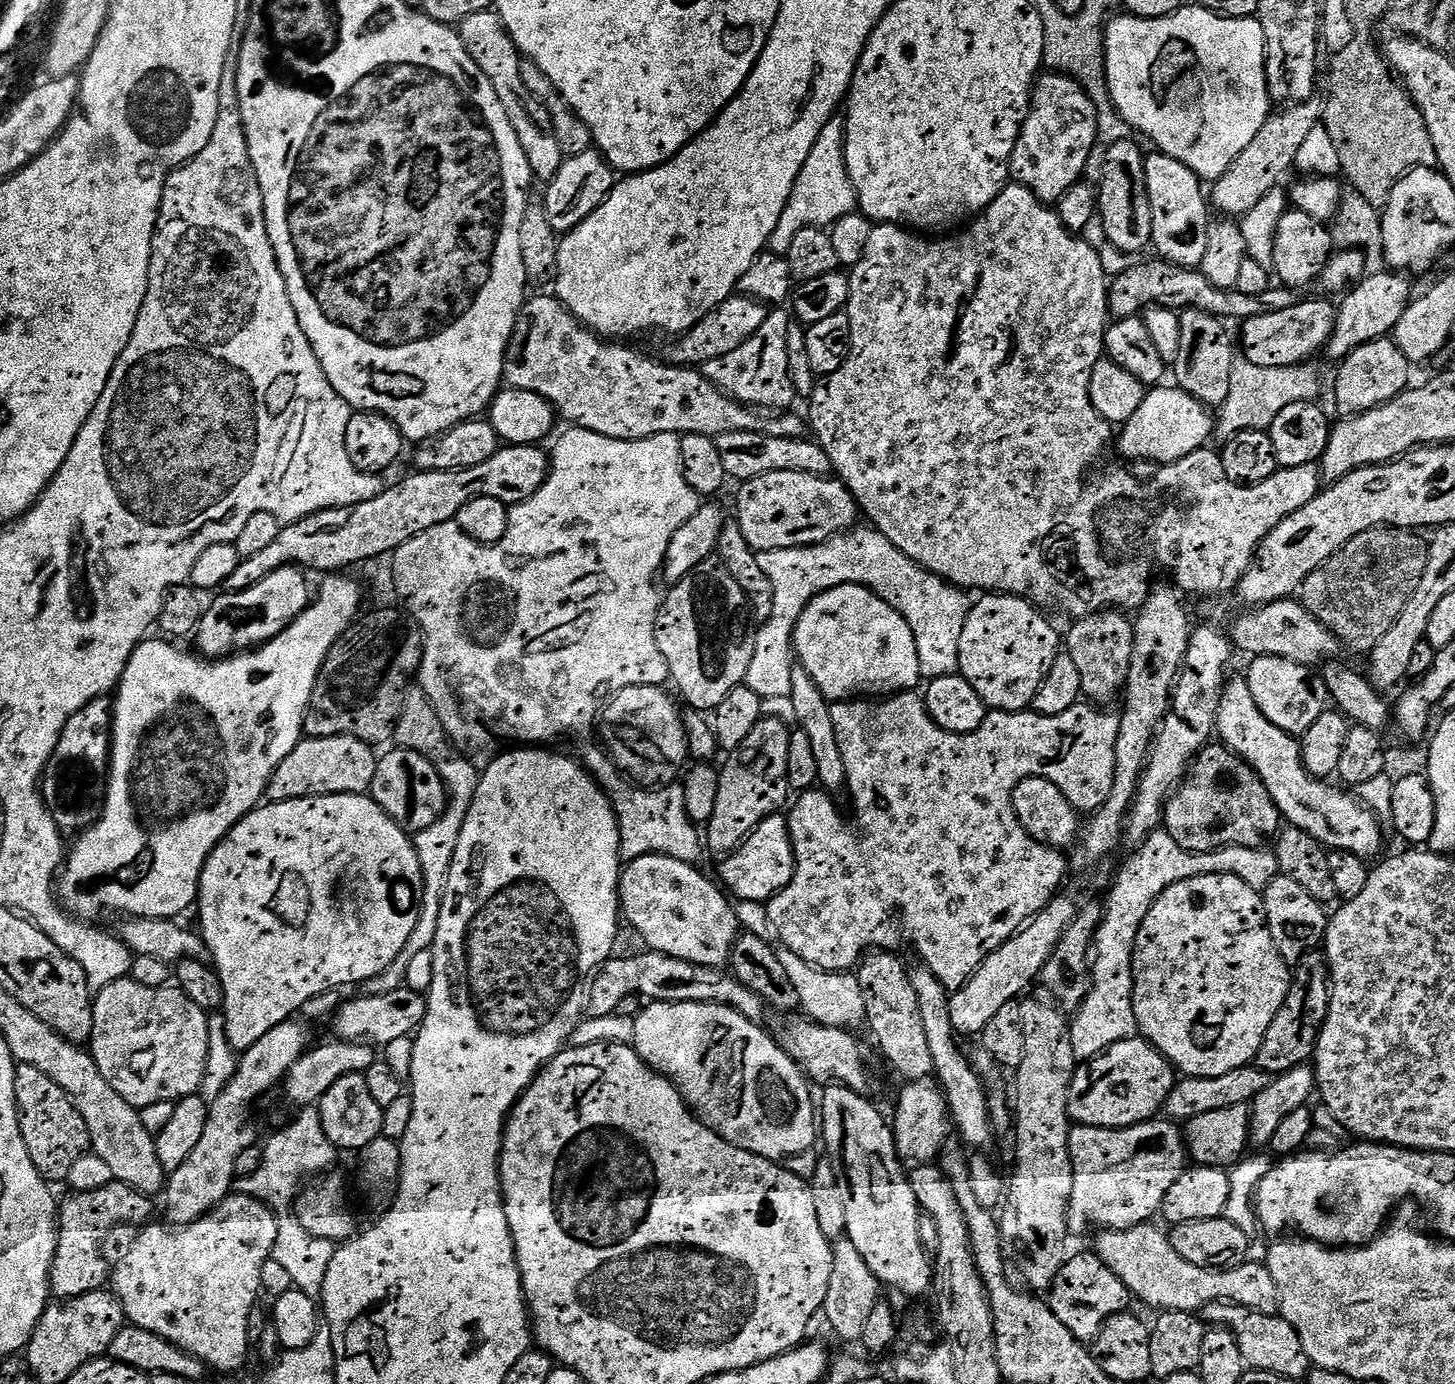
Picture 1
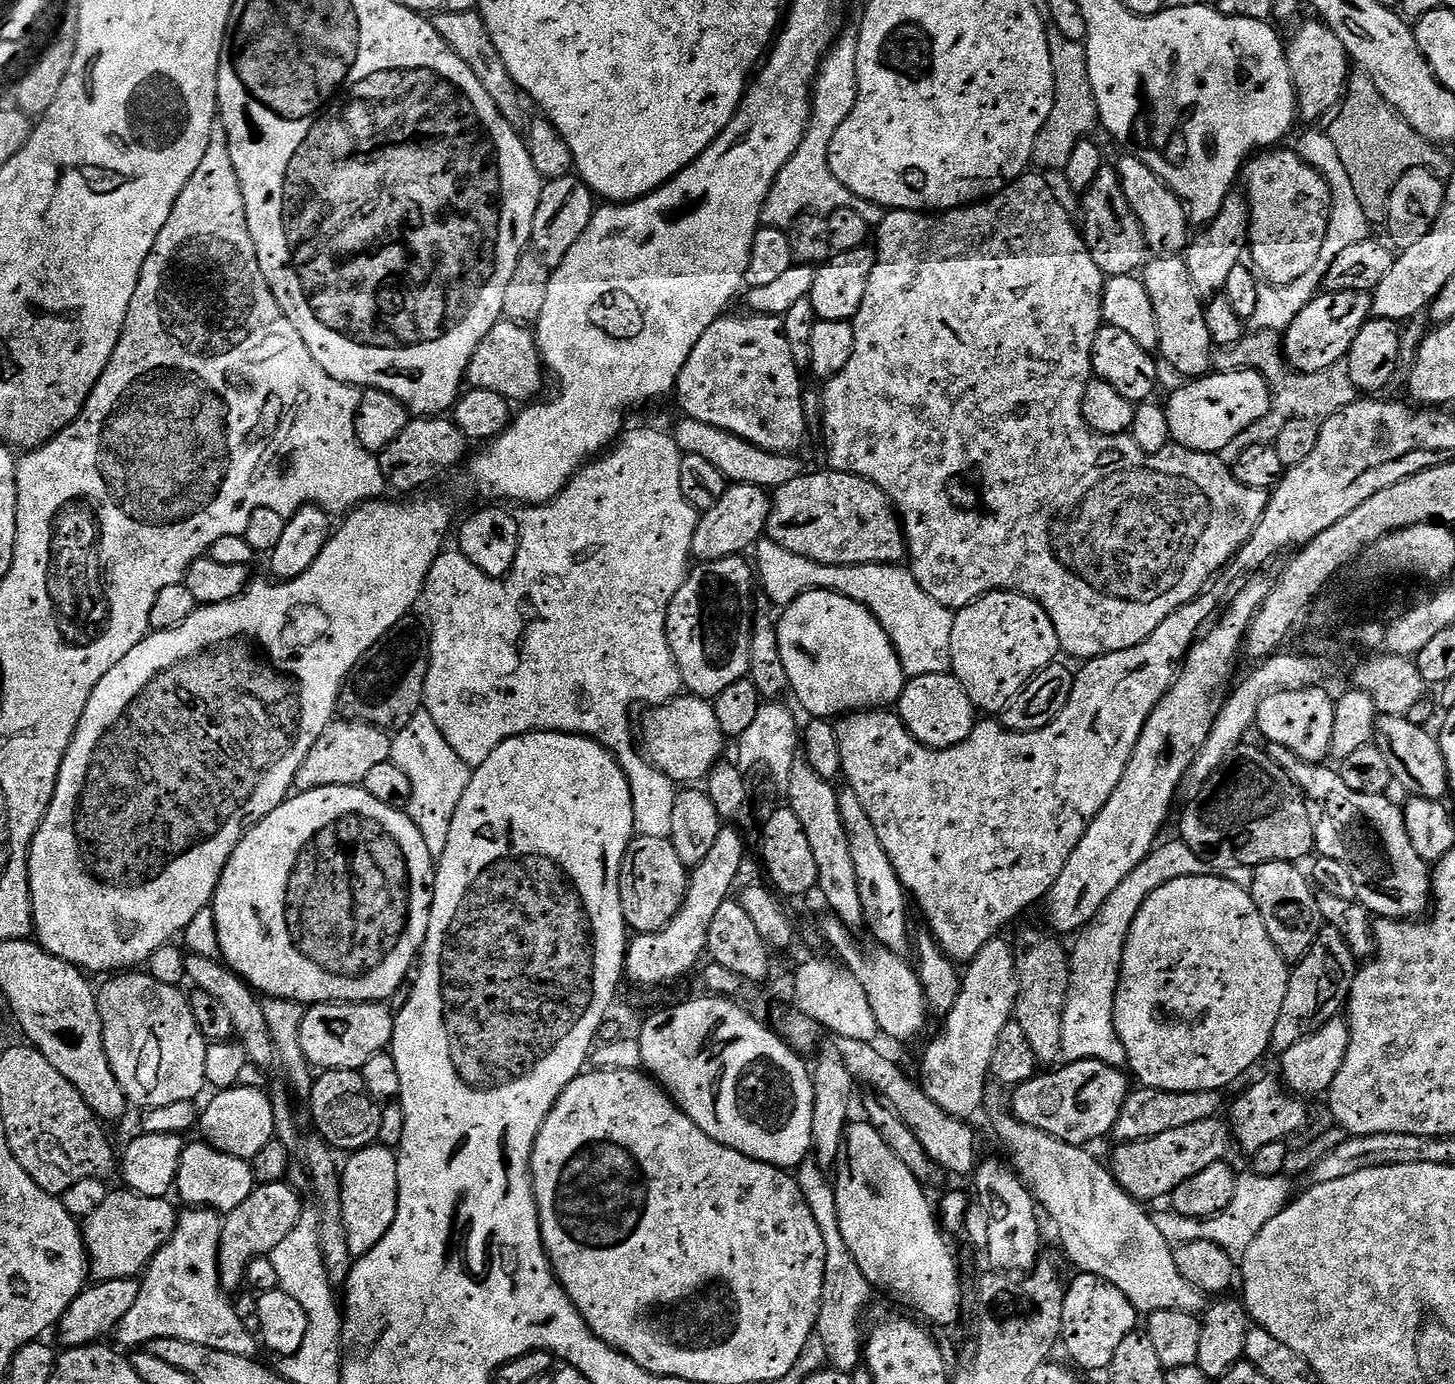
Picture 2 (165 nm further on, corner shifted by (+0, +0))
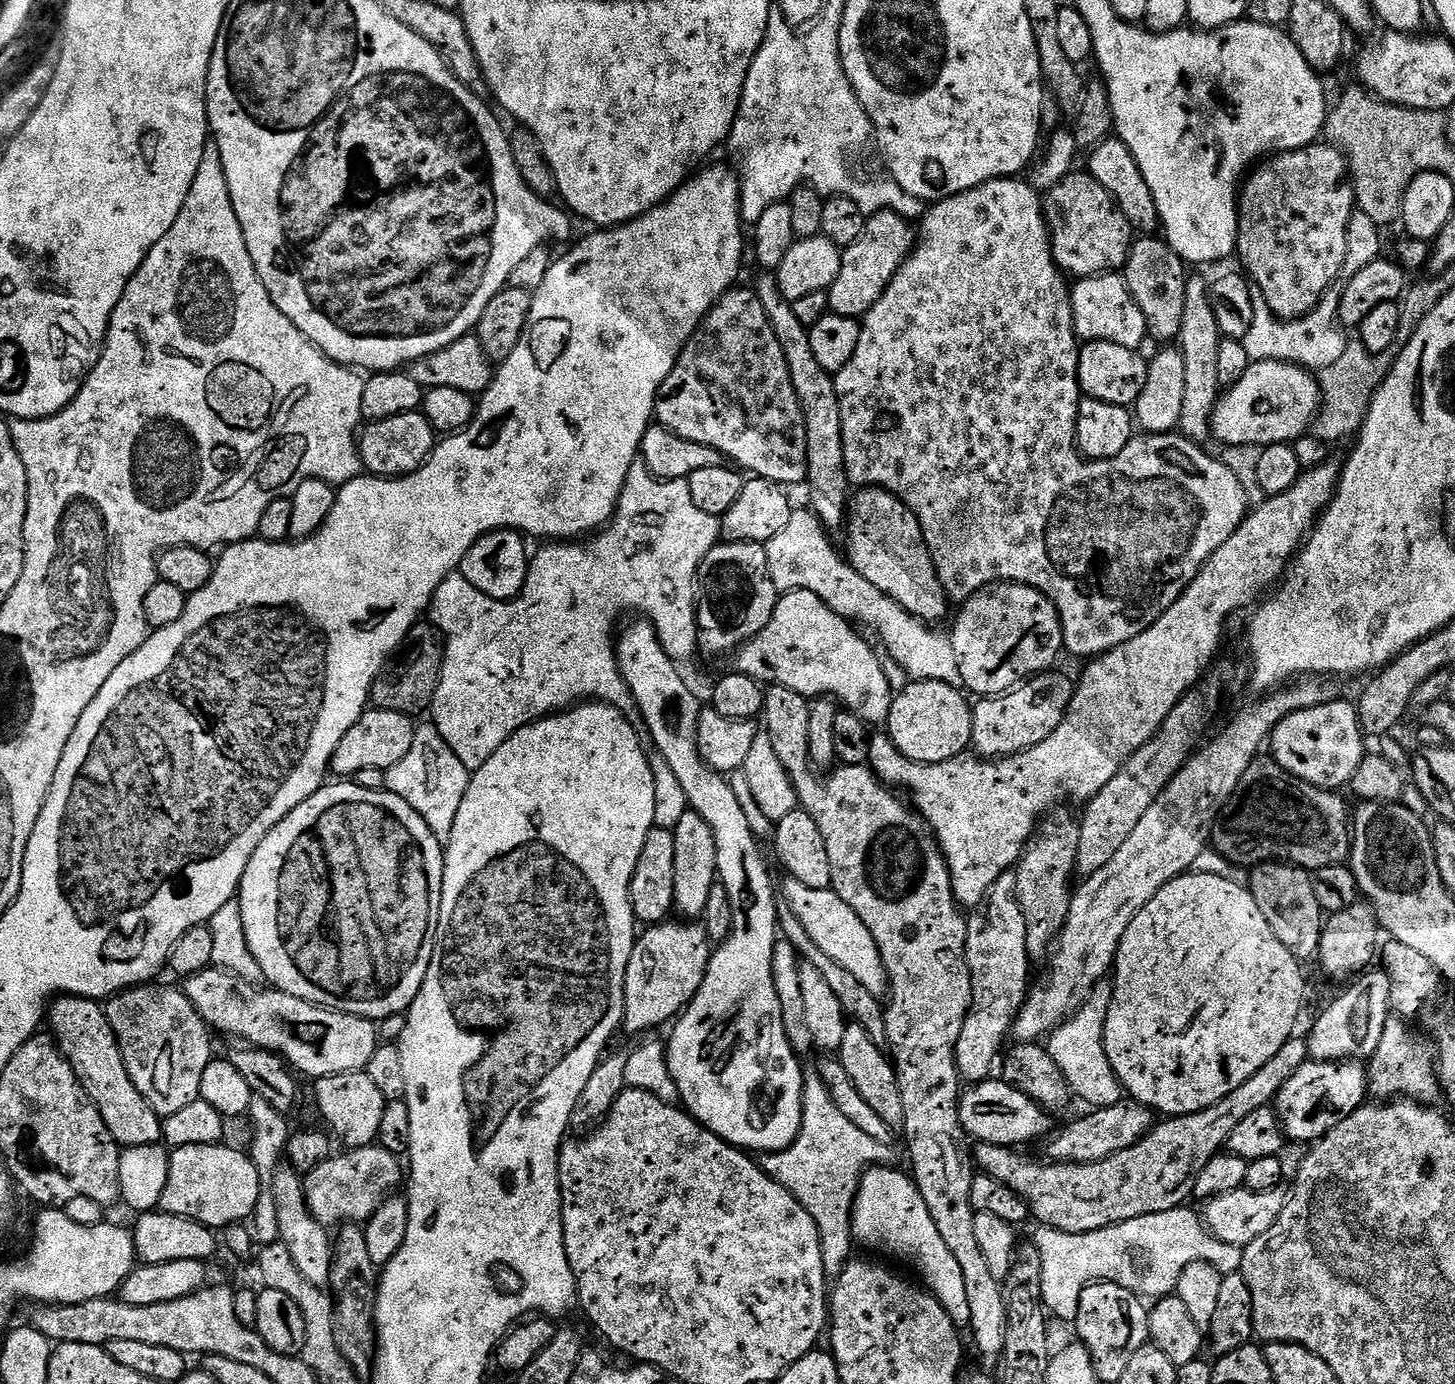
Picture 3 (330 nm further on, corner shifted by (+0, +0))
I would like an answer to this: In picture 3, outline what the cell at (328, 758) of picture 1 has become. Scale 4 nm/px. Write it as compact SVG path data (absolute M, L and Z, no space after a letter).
M373 707L358 718L350 730L346 730L346 738L338 742L338 750L334 750L330 768L333 773L337 772L337 777L354 778L358 770L387 770L393 768L406 754L410 754L410 746L414 746L414 734L417 725L413 717L403 716L394 710L382 710Z

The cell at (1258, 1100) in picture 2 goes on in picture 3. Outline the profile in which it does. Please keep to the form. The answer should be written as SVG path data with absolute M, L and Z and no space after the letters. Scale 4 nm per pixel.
M1309 1058L1305 1064L1298 1066L1298 1070L1294 1070L1294 1074L1290 1074L1290 1079L1286 1081L1286 1086L1282 1086L1282 1090L1278 1090L1274 1107L1280 1124L1284 1128L1284 1135L1289 1141L1297 1140L1303 1146L1311 1145L1313 1142L1323 1140L1324 1135L1330 1130L1334 1130L1334 1126L1338 1126L1338 1122L1342 1122L1346 1118L1350 1118L1350 1114L1354 1114L1359 1108L1365 1107L1366 1099L1369 1095L1368 1087L1368 1070L1361 1061L1358 1060L1313 1060Z

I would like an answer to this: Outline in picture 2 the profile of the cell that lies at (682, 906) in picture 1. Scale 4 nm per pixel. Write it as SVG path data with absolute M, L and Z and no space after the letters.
M637 835L628 844L620 871L620 897L624 923L633 933L657 932L678 914L688 893L690 870L678 858L669 838Z

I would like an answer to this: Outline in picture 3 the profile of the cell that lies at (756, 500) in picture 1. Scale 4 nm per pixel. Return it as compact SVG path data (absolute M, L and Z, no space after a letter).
M864 486L857 492L860 493L851 497L846 517L846 559L852 569L924 623L935 625L940 622L936 620L946 619L950 607L948 593L938 578L916 515L899 496L884 488Z

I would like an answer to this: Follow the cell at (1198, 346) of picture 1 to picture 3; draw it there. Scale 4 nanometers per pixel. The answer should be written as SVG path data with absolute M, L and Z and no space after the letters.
M1142 236L1133 243L1122 269L1127 288L1146 318L1149 339L1158 341L1158 344L1171 343L1180 335L1185 286L1188 281L1184 268L1186 269L1185 261L1169 247L1166 240L1156 236Z

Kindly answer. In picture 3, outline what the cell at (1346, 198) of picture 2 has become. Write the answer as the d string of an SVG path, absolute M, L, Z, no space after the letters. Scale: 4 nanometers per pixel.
M1355 211L1350 226L1347 228L1348 256L1332 286L1320 300L1318 306L1308 312L1302 320L1282 321L1276 317L1266 303L1266 298L1258 291L1253 291L1251 301L1254 305L1254 320L1250 331L1243 340L1247 356L1258 361L1278 360L1284 363L1297 364L1300 367L1319 372L1338 361L1348 343L1345 331L1339 326L1339 312L1342 295L1350 286L1350 281L1371 262L1381 257L1381 229L1372 218L1362 211Z

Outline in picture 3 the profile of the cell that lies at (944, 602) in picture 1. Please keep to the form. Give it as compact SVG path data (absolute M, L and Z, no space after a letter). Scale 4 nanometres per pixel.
M797 507L790 514L790 522L786 522L785 528L779 534L774 534L774 538L770 538L768 543L764 545L766 550L766 566L777 593L783 594L786 592L797 592L798 590L810 590L810 594L818 594L818 598L822 598L822 602L835 607L837 614L842 619L849 622L862 620L868 627L873 628L880 635L881 642L888 647L889 653L887 655L913 681L937 680L938 682L959 685L960 671L958 670L958 658L954 658L954 646L952 645L951 635L947 631L939 632L939 627L919 620L917 616L910 614L902 606L898 606L898 602L894 602L894 598L882 594L882 590L878 590L878 586L874 586L871 582L866 582L866 578L862 578L862 574L854 571L852 565L848 563L841 553L839 556L832 549L832 544L828 541L827 535L829 536L829 533L824 525L820 523L820 519L807 507Z

